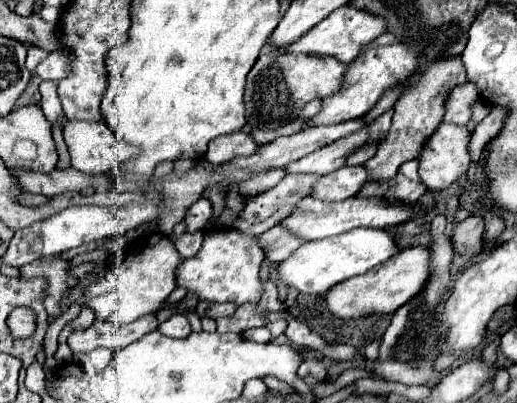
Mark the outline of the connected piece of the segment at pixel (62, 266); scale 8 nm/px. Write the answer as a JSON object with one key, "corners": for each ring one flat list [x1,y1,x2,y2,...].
{"corners":[[55,256,51,258,41,258,39,262,21,266,21,278,45,278,47,280,47,290,45,290,45,298,43,298,43,306,49,314,59,314,59,298,63,298,63,292,67,292,69,284,69,264,65,260,57,260]]}

